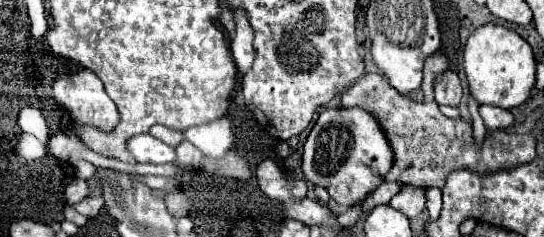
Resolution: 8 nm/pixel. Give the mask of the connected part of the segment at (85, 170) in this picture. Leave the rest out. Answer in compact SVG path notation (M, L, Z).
M79 160L77 166L75 166L75 170L77 170L77 176L85 178L85 180L89 180L89 178L95 176L95 166L91 162L87 162L87 160Z

